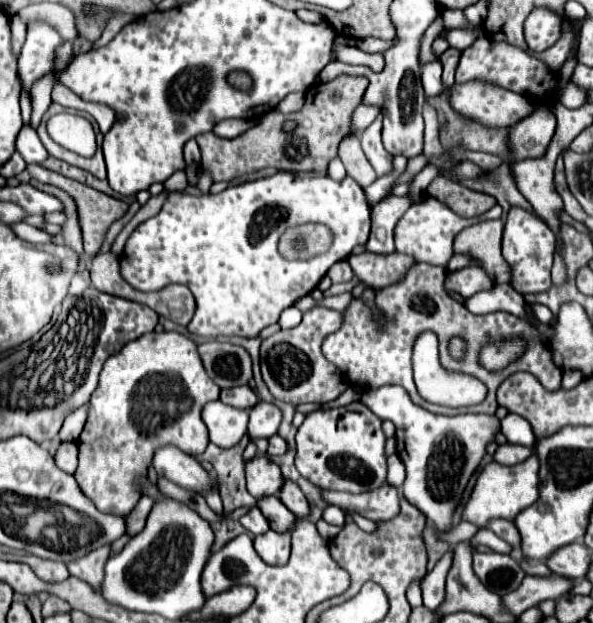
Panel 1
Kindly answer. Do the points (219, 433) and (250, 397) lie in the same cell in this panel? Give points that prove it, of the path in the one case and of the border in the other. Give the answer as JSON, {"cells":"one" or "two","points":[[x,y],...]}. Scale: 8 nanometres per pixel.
{"cells":"two","points":[[219,400],[219,402],[235,407],[236,409],[248,410]]}

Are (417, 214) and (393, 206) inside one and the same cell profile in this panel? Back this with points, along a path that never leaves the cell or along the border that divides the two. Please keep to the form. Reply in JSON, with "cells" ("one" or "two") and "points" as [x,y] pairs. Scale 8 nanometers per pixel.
{"cells":"two","points":[[395,250],[394,233],[396,225],[412,203]]}

